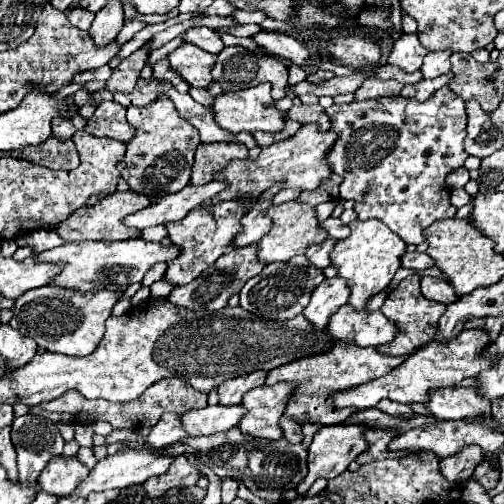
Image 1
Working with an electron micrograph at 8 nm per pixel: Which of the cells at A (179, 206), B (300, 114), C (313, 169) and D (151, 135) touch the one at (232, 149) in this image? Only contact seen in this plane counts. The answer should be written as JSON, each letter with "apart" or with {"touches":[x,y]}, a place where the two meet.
{"A":{"touches":[203,184]},"B":"apart","C":{"touches":[230,162]},"D":{"touches":[193,162]}}

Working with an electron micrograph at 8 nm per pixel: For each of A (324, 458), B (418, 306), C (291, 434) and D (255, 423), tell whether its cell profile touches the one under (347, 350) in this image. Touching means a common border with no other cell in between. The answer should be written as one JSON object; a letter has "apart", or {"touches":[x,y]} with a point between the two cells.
{"A":{"touches":[333,425]},"B":{"touches":[389,354]},"C":{"touches":[292,419]},"D":{"touches":[292,396]}}

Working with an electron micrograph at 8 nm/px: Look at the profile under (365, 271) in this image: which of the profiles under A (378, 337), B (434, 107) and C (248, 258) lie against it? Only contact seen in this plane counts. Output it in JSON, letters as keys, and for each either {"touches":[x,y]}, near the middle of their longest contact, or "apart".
{"A":{"touches":[356,307]},"B":{"touches":[387,226]},"C":"apart"}

